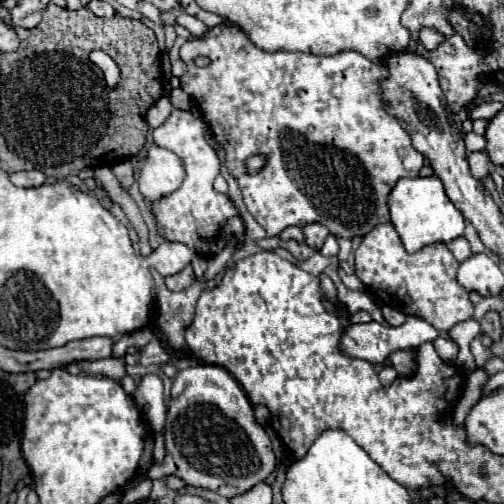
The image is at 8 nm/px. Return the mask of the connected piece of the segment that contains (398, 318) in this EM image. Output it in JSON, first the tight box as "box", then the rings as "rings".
{"box":[382,307,406,325],"rings":[[[382,307],[382,313],[390,325],[402,325],[406,321],[406,315],[394,307]]]}

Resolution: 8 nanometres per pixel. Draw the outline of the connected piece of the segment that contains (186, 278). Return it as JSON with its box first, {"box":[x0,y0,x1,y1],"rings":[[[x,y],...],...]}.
{"box":[166,265,196,291],"rings":[[[186,265],[180,273],[166,277],[166,287],[168,287],[168,289],[172,289],[172,291],[182,291],[182,289],[190,287],[190,285],[194,283],[194,279],[196,279],[196,275],[194,275],[192,267],[190,267],[190,265]]]}

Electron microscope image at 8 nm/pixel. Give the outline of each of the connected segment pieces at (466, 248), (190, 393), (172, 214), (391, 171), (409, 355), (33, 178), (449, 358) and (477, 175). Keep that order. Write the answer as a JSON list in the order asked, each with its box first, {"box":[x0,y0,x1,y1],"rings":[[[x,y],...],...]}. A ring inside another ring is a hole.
[{"box":[448,237,472,263],"rings":[[[458,237],[458,239],[450,241],[450,243],[448,243],[448,249],[452,251],[452,255],[454,255],[460,263],[472,255],[472,251],[470,251],[470,243],[468,243],[464,237]]]},{"box":[150,365,274,497],"rings":[[[198,365],[178,371],[178,375],[172,381],[172,399],[166,415],[166,459],[158,469],[158,473],[150,473],[150,477],[158,479],[164,475],[176,475],[186,483],[190,483],[192,487],[210,489],[224,497],[234,497],[262,483],[272,471],[274,471],[274,451],[270,437],[266,435],[264,427],[256,421],[252,403],[248,409],[248,397],[240,387],[240,383],[224,367],[218,365]]]},{"box":[152,109,244,249],"rings":[[[174,109],[166,123],[152,131],[154,143],[174,151],[186,169],[182,185],[168,197],[152,203],[152,213],[158,223],[158,233],[168,241],[180,241],[192,249],[200,249],[202,241],[214,241],[216,233],[226,233],[226,237],[236,235],[240,241],[244,237],[244,223],[228,195],[216,193],[212,183],[220,173],[220,159],[216,151],[208,145],[204,135],[204,121],[190,111]]]},{"box":[180,25,424,237],"rings":[[[216,25],[212,29],[208,29],[204,33],[202,39],[192,39],[188,43],[182,45],[180,49],[180,57],[182,61],[188,65],[188,71],[184,73],[184,77],[180,79],[182,89],[194,99],[194,103],[198,105],[204,121],[210,125],[216,141],[224,147],[226,153],[226,167],[230,171],[230,175],[236,177],[242,195],[244,195],[244,203],[248,207],[248,211],[252,213],[252,217],[266,229],[266,237],[278,237],[282,229],[290,227],[290,225],[298,225],[304,227],[308,223],[320,221],[328,227],[328,231],[336,237],[364,237],[368,231],[372,231],[378,223],[388,223],[390,221],[390,211],[388,211],[388,195],[392,191],[392,187],[396,185],[398,179],[402,177],[416,177],[418,171],[422,169],[424,163],[424,155],[420,155],[410,141],[410,135],[402,129],[400,121],[392,115],[386,113],[384,103],[382,103],[382,95],[380,95],[380,85],[376,81],[384,79],[384,75],[388,75],[388,71],[376,63],[372,63],[370,59],[366,59],[362,53],[358,51],[342,51],[336,55],[312,55],[312,53],[290,53],[290,51],[262,51],[258,49],[238,27],[234,25]],[[196,57],[208,57],[210,63],[206,67],[198,67],[194,63]],[[218,115],[232,115],[232,119],[228,119],[226,123],[216,123]],[[254,153],[262,153],[266,155],[266,163],[260,171],[256,173],[248,173],[246,171],[246,161],[254,155]]]},{"box":[390,349,416,377],"rings":[[[414,349],[394,351],[394,353],[390,355],[390,363],[392,363],[394,369],[398,371],[398,375],[402,375],[402,377],[414,375],[414,371],[416,371],[416,351],[414,351]]]},{"box":[10,171,46,187],"rings":[[[20,171],[20,173],[12,173],[10,181],[16,187],[40,187],[46,181],[46,177],[40,171]]]},{"box":[432,337,458,363],"rings":[[[436,337],[432,341],[436,353],[446,361],[446,363],[454,363],[456,361],[456,355],[458,355],[458,345],[454,341],[448,341],[448,339],[442,339],[442,337]]]},{"box":[468,151,490,179],"rings":[[[484,151],[470,153],[468,163],[470,163],[470,173],[472,173],[474,179],[484,179],[490,173],[490,161],[488,161]]]}]

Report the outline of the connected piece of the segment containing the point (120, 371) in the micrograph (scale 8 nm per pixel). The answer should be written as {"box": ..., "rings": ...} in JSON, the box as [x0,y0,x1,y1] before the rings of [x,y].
{"box":[66,357,126,381],"rings":[[[114,357],[98,359],[98,361],[70,363],[66,367],[66,371],[72,375],[104,375],[104,377],[110,377],[114,381],[122,381],[122,377],[126,375],[124,363],[120,359],[114,359]]]}

